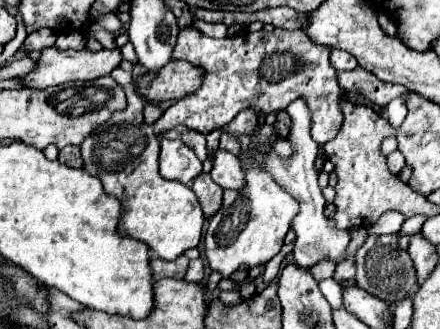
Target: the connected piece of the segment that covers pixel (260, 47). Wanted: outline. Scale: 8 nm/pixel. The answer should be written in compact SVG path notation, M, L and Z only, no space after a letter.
M182 27L172 57L202 67L204 83L198 93L184 97L168 107L154 123L154 133L160 135L162 131L184 125L208 135L214 129L222 129L238 115L238 111L246 107L252 107L256 113L264 115L278 113L280 109L286 109L286 105L296 97L304 97L312 111L314 141L324 145L336 137L342 125L336 101L344 97L336 85L336 71L328 61L328 53L330 49L326 45L312 45L302 29L288 31L276 27L270 33L262 29L258 33L214 39L194 27Z

